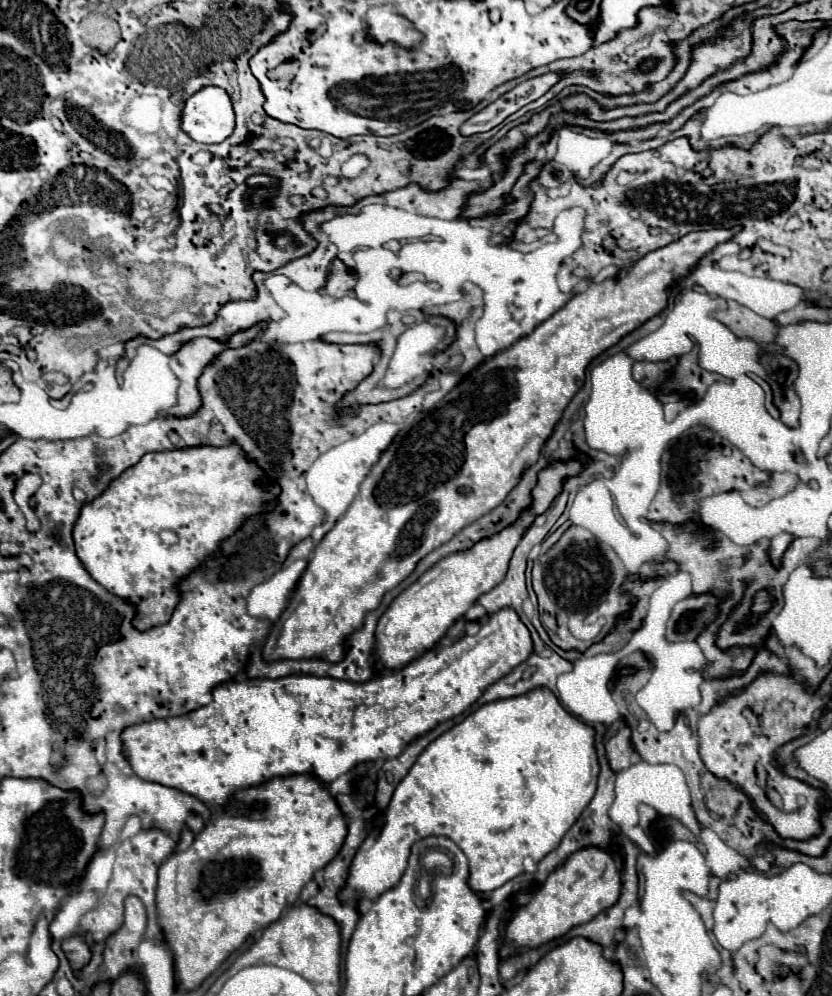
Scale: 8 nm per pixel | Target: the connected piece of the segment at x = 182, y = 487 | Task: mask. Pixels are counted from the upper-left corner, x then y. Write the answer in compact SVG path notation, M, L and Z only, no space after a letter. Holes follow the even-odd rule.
M236 442L230 446L192 446L144 454L134 466L124 470L120 478L112 480L98 498L82 506L72 532L76 556L98 584L102 584L110 594L136 606L136 616L132 620L136 630L144 632L166 624L180 602L178 582L214 556L220 550L220 542L238 532L250 516L272 512L280 504L280 484L276 480L262 482L264 476L266 472L258 466L258 462L250 460ZM164 528L172 528L178 534L178 542L174 546L160 540L158 532Z

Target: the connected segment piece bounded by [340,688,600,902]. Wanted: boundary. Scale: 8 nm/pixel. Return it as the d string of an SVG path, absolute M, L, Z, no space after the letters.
M536 688L536 690L530 690L528 694L522 694L522 696L516 696L516 698L504 698L504 700L496 700L496 702L484 704L476 712L472 712L470 716L466 716L460 724L456 724L454 728L450 728L448 732L444 732L440 738L436 738L418 756L418 760L414 762L412 770L406 774L404 780L394 790L394 796L392 796L392 800L388 804L388 810L384 814L382 828L380 828L379 832L369 832L366 840L362 842L360 850L356 852L356 856L352 860L352 866L350 866L348 882L346 882L344 890L340 892L340 900L352 902L352 900L360 900L360 898L374 898L374 896L380 896L384 890L392 888L402 878L402 874L406 870L412 844L416 840L422 840L422 838L432 836L432 834L434 836L448 836L466 854L466 858L470 862L470 886L472 886L474 892L490 892L490 890L496 890L504 882L508 882L514 876L518 876L518 874L524 872L522 860L526 856L530 856L534 862L540 862L540 858L544 858L548 852L552 852L560 844L560 840L564 838L564 834L572 828L572 824L580 818L582 810L592 800L592 796L596 792L598 772L600 772L600 764L598 764L598 756L596 756L596 748L594 748L594 728L588 726L586 722L582 722L580 718L572 716L570 712L566 712L552 690L548 690L548 688Z

